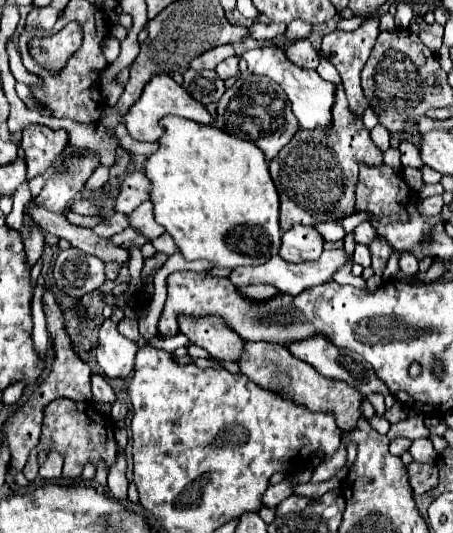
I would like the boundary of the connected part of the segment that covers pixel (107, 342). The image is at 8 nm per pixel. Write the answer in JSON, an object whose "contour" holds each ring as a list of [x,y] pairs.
{"contour":[[[113,306],[113,310],[113,316],[107,318],[99,328],[99,346],[95,350],[97,364],[103,368],[107,378],[127,378],[133,370],[137,346],[117,330],[119,320],[123,318],[123,308]]]}

